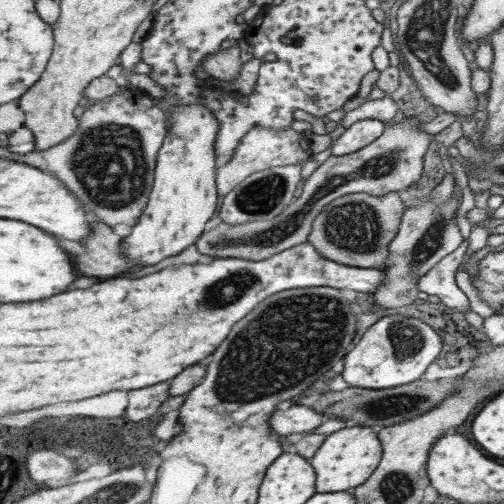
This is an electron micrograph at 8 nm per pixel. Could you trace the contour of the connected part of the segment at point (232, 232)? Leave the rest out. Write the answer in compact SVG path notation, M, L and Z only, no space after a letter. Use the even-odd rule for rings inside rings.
M403 118L394 124L387 124L383 132L355 152L343 156L331 156L319 165L303 185L299 199L294 200L287 210L279 216L266 221L253 221L246 224L228 224L221 220L218 226L204 232L196 246L205 256L218 258L240 258L260 261L271 258L283 250L289 250L297 244L309 240L311 226L315 214L332 200L343 195L353 195L358 192L373 196L387 192L403 192L405 187L415 183L421 177L425 151L433 137L419 128L417 118Z

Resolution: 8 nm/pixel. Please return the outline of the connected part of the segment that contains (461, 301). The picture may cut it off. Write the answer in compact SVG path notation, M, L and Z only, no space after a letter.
M462 239L461 244L453 252L437 261L425 274L419 275L415 281L417 290L437 296L441 304L451 309L454 308L460 313L468 309L471 310L467 296L463 294L454 280L455 270L462 261L467 243L468 239Z

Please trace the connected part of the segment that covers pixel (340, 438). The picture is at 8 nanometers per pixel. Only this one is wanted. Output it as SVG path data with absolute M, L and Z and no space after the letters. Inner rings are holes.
M345 427L327 434L310 459L313 469L316 470L317 493L350 492L353 488L359 487L371 477L373 470L378 466L380 457L381 446L376 434L369 427Z

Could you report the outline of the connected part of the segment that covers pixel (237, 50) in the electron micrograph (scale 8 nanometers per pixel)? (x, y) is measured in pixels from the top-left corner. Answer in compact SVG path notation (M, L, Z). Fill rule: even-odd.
M235 42L224 50L217 51L217 54L209 55L205 59L203 70L207 72L212 79L218 79L223 84L232 82L237 79L237 75L241 75L241 44Z

